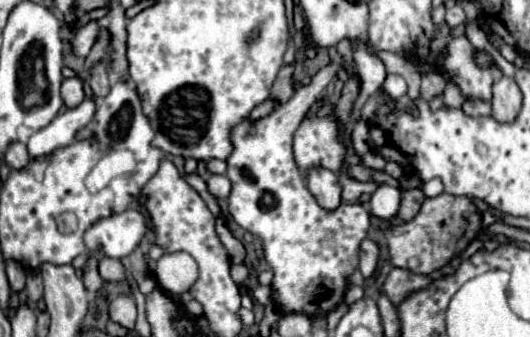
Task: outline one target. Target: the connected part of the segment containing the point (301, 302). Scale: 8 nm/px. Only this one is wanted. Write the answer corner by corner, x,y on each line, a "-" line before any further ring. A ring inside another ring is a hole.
337,57
333,59
327,67
319,69
313,81
307,87
301,87
295,91
295,95
275,107
267,117
255,121
255,123
241,123
233,129
233,153
227,159
227,177
231,181
231,195
229,195
229,213
237,225
241,225
245,231
249,231
253,237
263,241
263,257
269,263
273,271
273,283
271,283
271,299
281,315
287,313
303,313
311,319
323,317
331,313
337,305
343,303
345,291
351,285
351,275
359,267
359,251
361,251
361,241
367,237
369,227
371,227
371,217
367,209
357,201
357,203
345,203
333,211
323,209
311,191
307,189
307,179
299,171
295,159
293,159
293,133
295,127
301,125
305,119
309,107
317,101
317,97
325,91
325,87
337,77
337,71
343,67
343,59
-
333,229
335,243
321,243
323,233

